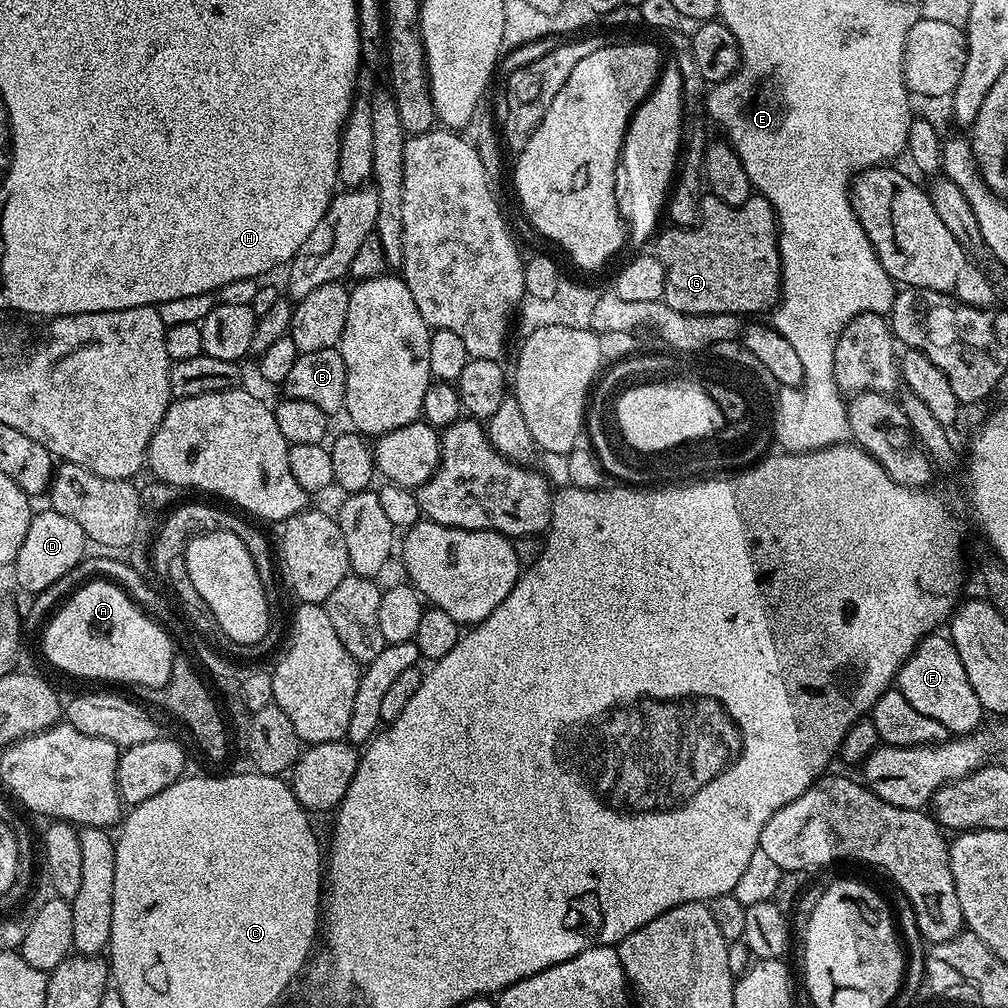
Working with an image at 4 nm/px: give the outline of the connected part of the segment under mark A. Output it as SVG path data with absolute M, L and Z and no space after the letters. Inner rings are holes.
M96 578L91 582L81 583L79 588L67 597L51 613L50 619L47 621L46 627L43 629L44 632L44 656L57 668L60 672L69 672L72 676L85 676L88 680L113 680L116 684L130 684L130 686L140 685L148 688L161 688L163 684L170 678L172 673L172 655L174 653L173 637L169 635L167 631L152 616L148 615L147 612L138 604L127 591L119 583L112 582L114 584L107 584L109 582L104 578Z

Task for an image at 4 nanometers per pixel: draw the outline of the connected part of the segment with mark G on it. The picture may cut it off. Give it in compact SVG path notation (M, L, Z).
M708 194L701 199L700 219L691 228L668 226L665 229L664 233L661 231L655 237L654 255L666 270L663 301L674 310L695 316L767 313L780 299L780 237L776 227L776 211L765 196L753 194L745 204L735 208Z

